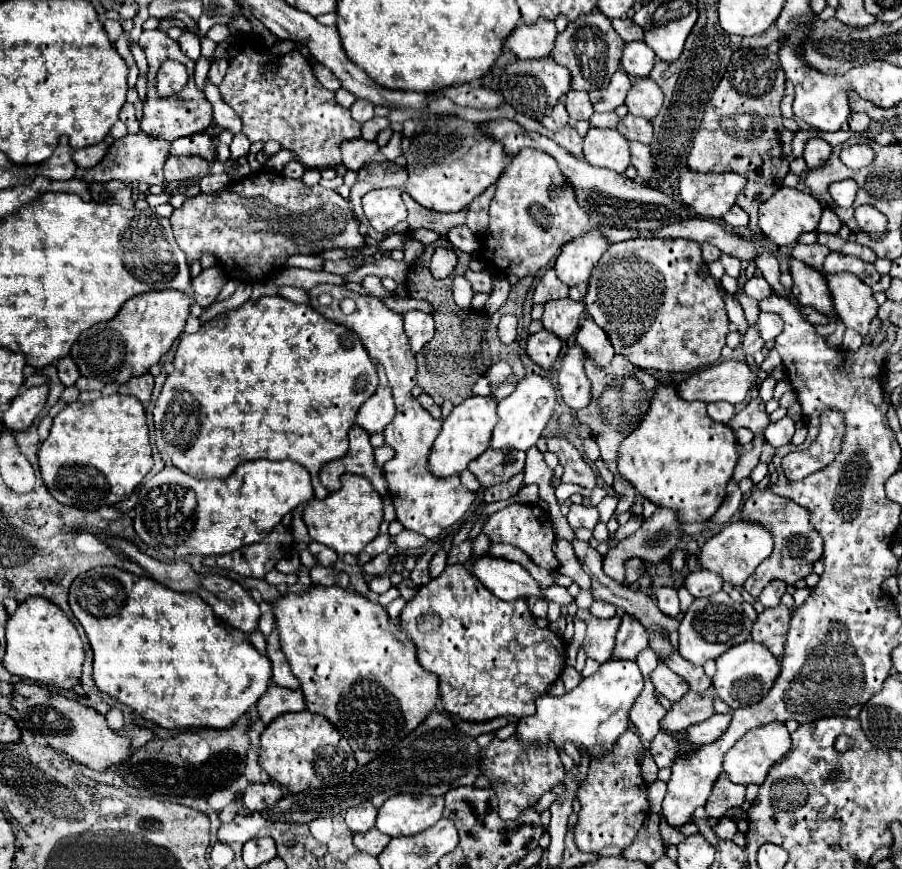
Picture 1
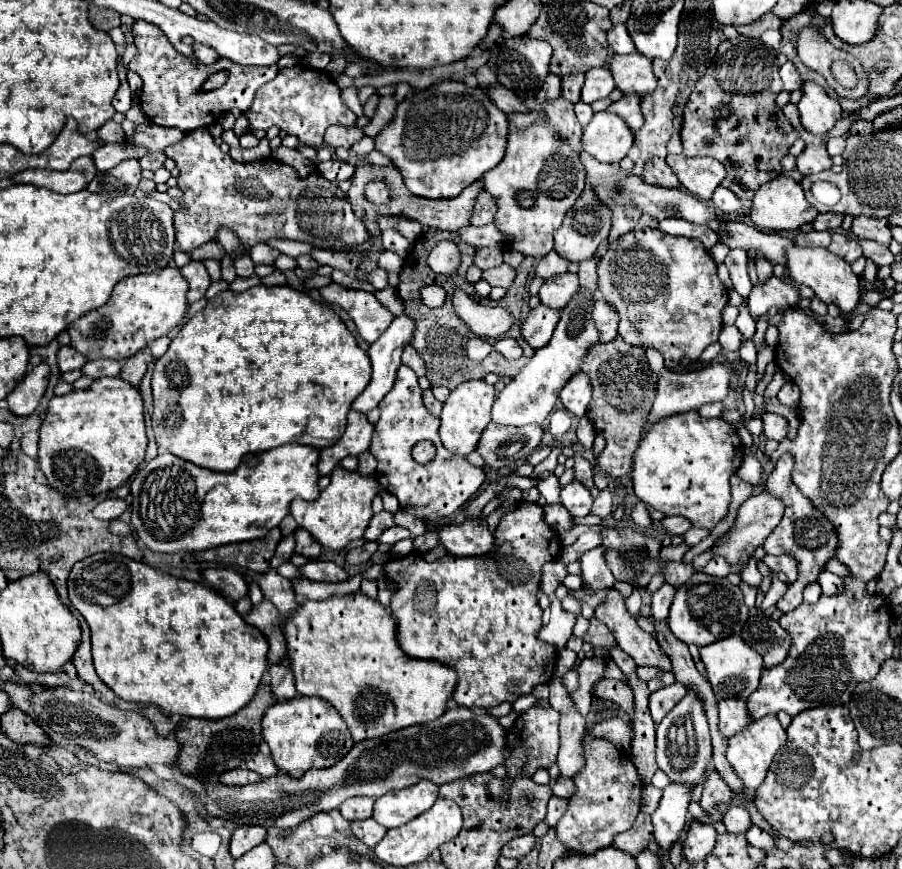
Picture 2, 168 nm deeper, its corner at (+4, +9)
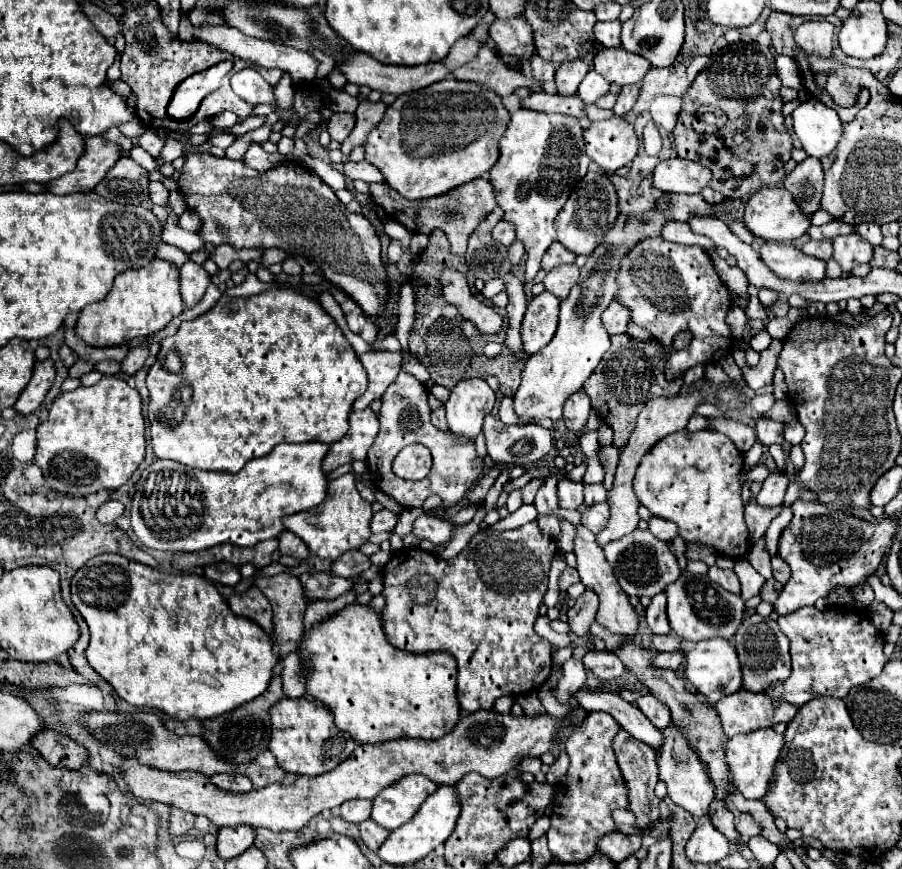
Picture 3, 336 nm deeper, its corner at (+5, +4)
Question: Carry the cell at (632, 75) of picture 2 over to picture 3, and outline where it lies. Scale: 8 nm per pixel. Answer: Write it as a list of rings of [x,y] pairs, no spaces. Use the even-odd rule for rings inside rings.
[[[600,49],[594,57],[594,71],[620,87],[640,83],[648,69],[650,63],[642,55],[624,49]]]

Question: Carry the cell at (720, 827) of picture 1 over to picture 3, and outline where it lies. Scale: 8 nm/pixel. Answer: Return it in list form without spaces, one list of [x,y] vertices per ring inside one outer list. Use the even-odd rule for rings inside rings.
[[[738,813],[736,815],[736,831],[740,831],[740,837],[744,841],[748,841],[750,837],[760,833],[760,827],[758,827],[758,823],[748,813]]]

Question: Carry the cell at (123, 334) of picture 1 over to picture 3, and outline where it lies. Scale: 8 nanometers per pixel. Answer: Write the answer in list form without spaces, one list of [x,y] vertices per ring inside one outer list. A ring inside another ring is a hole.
[[[154,259],[142,269],[124,271],[114,279],[114,287],[100,303],[84,307],[74,327],[76,335],[92,347],[118,347],[130,343],[134,337],[146,337],[162,331],[174,317],[184,311],[180,299],[180,279],[176,265]]]

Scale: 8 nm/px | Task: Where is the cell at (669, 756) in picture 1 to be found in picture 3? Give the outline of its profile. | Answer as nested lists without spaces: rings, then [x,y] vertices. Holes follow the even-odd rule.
[[[621,729],[614,738],[614,753],[616,753],[616,761],[622,769],[622,775],[628,783],[628,791],[630,791],[630,811],[636,813],[638,821],[636,827],[648,827],[652,825],[658,817],[660,817],[660,809],[658,809],[658,799],[654,797],[654,785],[658,783],[658,767],[656,767],[656,751],[652,751],[652,747],[648,747],[646,743],[632,739],[626,730]]]

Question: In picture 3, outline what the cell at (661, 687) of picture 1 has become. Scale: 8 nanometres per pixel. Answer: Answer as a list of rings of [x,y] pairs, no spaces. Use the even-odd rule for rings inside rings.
[[[576,527],[576,543],[574,543],[574,555],[578,557],[578,573],[580,573],[580,581],[594,589],[598,599],[600,599],[600,607],[596,613],[596,623],[600,623],[602,627],[606,627],[608,631],[624,637],[624,639],[634,639],[638,635],[638,623],[640,617],[636,613],[636,609],[630,605],[628,597],[624,595],[624,591],[620,591],[620,585],[616,583],[616,577],[612,573],[612,567],[608,565],[602,547],[596,543],[596,535],[592,531],[588,531],[586,527]]]

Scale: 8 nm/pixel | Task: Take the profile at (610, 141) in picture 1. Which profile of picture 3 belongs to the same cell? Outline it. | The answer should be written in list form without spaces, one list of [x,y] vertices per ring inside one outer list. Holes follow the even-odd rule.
[[[614,115],[606,121],[594,121],[584,131],[586,155],[606,173],[632,163],[638,153],[638,139],[626,119]]]

